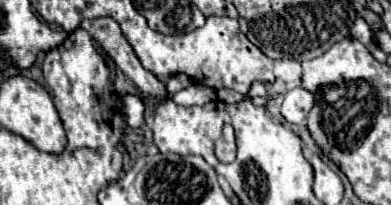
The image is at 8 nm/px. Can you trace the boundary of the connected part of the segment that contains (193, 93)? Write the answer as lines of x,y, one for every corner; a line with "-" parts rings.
193,84
193,86
183,88
171,96
171,100
181,106
201,106
201,104
207,104
215,98
217,98
215,90
209,86
201,86
201,84

